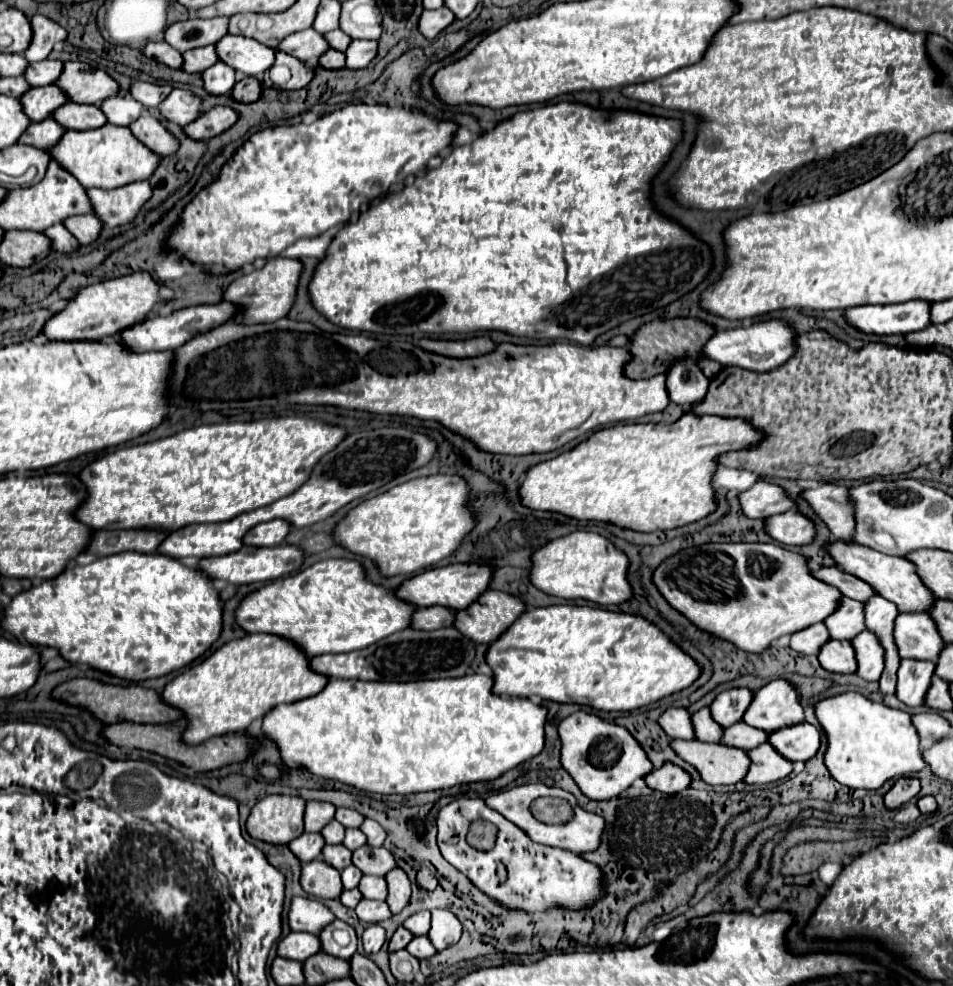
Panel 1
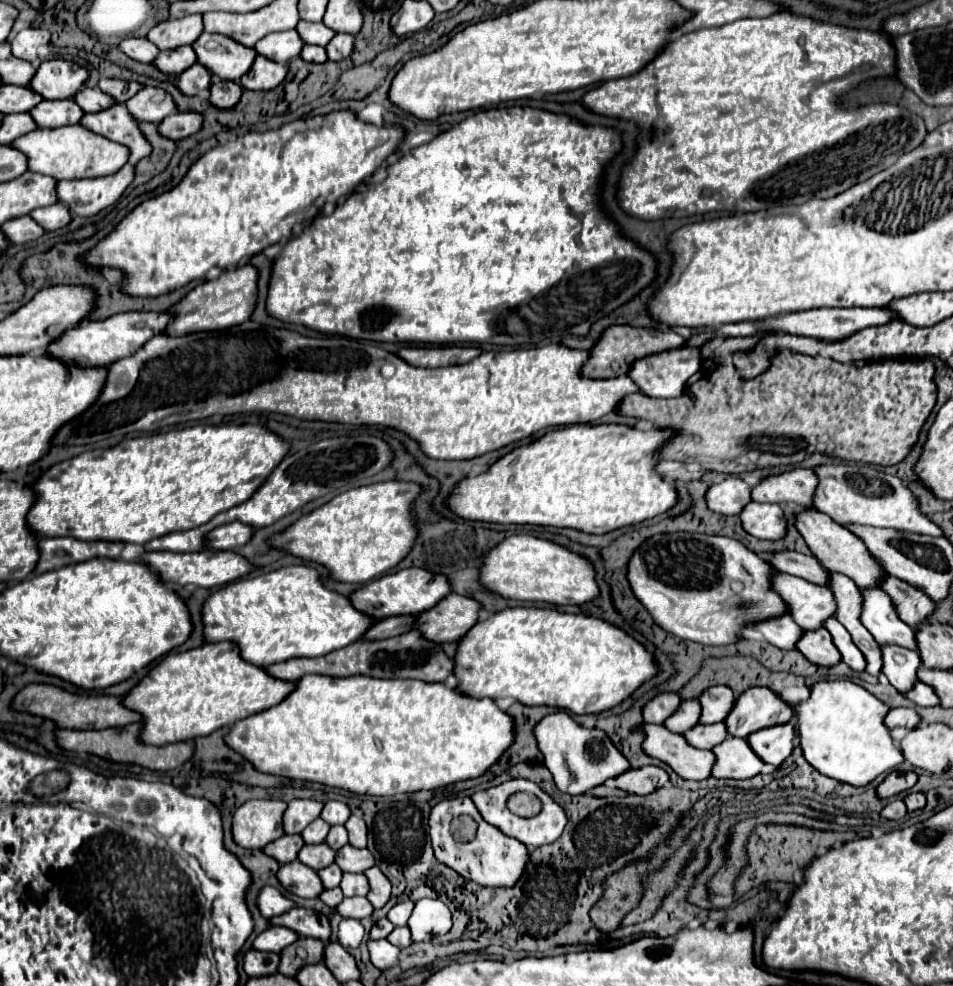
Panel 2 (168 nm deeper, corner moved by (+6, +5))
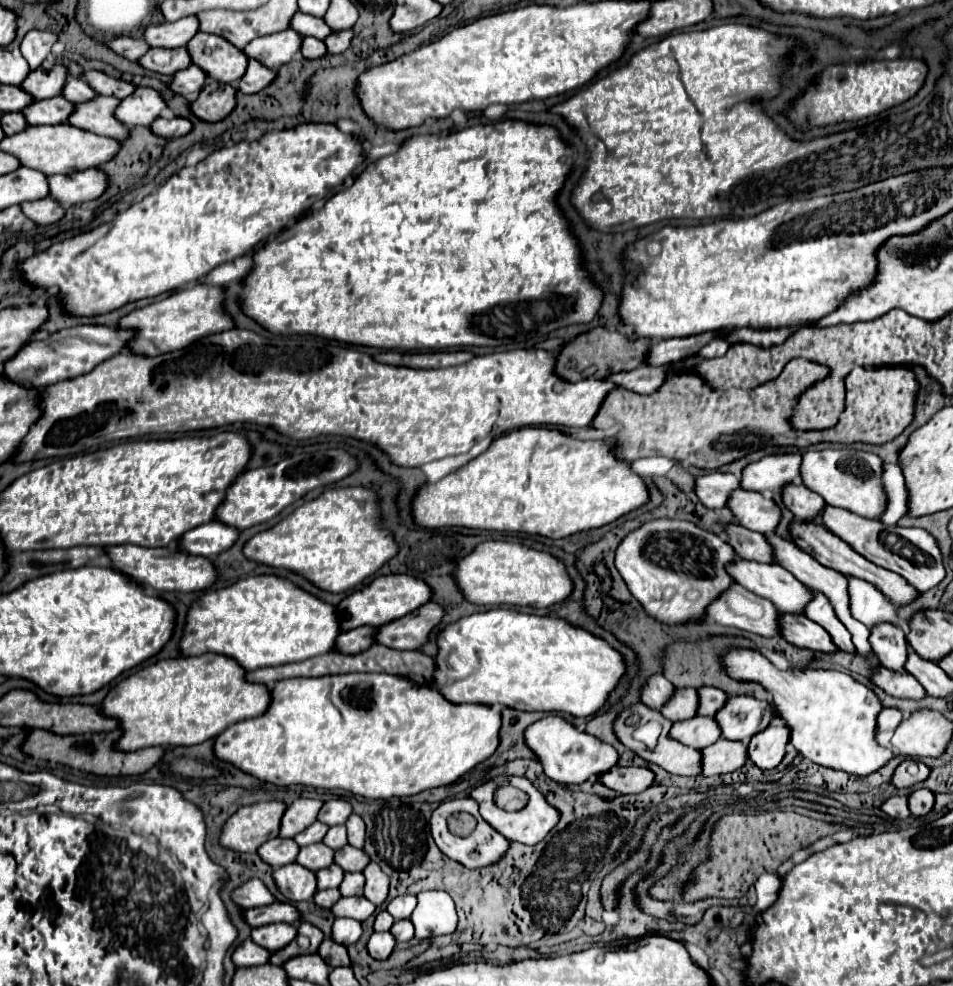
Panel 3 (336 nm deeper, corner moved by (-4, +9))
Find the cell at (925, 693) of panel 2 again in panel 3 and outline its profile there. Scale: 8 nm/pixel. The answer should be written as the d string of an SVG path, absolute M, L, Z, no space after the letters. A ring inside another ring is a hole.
M881 667L879 671L873 673L871 681L893 697L903 697L903 699L927 697L927 691L923 691L923 685L909 673L897 673L897 671Z

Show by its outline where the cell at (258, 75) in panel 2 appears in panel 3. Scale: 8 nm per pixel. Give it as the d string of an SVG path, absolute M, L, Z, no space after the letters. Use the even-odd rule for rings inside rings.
M251 59L245 75L243 75L243 77L239 79L239 83L237 83L237 89L239 89L241 93L247 93L247 95L257 93L257 91L265 89L265 87L275 79L275 75L277 75L275 69L269 69L269 67L265 67L263 63Z

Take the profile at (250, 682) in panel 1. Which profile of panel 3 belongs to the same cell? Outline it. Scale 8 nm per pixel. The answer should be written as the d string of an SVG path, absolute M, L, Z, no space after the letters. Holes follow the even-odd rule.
M203 653L199 657L175 657L175 659L163 659L149 667L143 667L141 671L133 673L131 677L117 683L101 703L101 711L111 717L121 719L123 739L117 741L117 747L121 751L137 751L153 745L197 745L207 739L213 739L229 727L231 723L259 717L263 711L267 711L271 703L271 689L261 683L251 683L245 679L245 669L231 657L219 655L219 653Z

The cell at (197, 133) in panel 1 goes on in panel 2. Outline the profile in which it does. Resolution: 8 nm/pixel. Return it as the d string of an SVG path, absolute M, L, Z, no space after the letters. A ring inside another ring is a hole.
M175 111L167 119L159 121L159 125L157 125L159 135L173 139L173 141L181 141L189 135L195 135L199 129L201 129L201 115L179 113L179 111Z

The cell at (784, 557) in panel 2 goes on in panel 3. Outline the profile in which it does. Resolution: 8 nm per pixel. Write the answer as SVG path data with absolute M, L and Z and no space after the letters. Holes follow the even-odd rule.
M731 523L727 527L727 541L733 545L741 559L759 561L759 563L775 563L773 547L769 545L767 537L755 533L751 529L741 527L739 523Z

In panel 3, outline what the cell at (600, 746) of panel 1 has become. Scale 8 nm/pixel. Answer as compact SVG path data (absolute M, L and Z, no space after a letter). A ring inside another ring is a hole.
M553 713L529 725L525 731L525 741L535 751L537 759L541 761L545 775L565 785L585 783L593 775L603 775L611 771L619 761L619 753L615 751L615 747L597 739L595 735L579 731L567 719L563 719L561 715L553 715Z

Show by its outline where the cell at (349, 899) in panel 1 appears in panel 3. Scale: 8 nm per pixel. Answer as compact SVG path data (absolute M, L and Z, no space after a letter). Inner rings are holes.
M327 889L327 891L319 891L319 893L315 895L315 903L317 903L319 907L325 907L325 909L333 907L333 905L337 903L337 899L341 899L341 895L339 895L339 891L337 891L337 889Z

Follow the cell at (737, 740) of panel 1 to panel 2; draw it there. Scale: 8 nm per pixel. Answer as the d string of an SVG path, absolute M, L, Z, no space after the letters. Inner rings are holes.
M697 723L689 731L683 733L685 741L697 749L713 749L717 743L725 741L727 727L725 723L713 723L713 725L701 725Z

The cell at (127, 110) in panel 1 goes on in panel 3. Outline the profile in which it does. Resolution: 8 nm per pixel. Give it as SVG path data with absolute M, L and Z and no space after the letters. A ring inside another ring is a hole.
M69 77L65 87L63 87L63 93L61 93L65 99L69 99L71 103L85 103L87 99L95 99L97 93L91 91L89 83L83 81L83 79L75 79L75 77Z

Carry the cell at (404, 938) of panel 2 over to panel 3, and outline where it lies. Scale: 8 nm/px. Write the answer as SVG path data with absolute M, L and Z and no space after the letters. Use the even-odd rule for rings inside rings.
M403 919L403 921L395 921L395 925L391 927L391 935L401 943L401 941L411 941L413 935L415 935L415 929L413 929L413 923L409 919Z

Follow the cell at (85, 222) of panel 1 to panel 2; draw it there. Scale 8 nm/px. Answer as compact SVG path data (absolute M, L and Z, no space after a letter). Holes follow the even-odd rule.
M55 203L55 205L39 207L39 209L31 211L29 217L33 217L45 231L55 231L55 229L65 227L73 215L69 215L69 211L65 211L63 203Z

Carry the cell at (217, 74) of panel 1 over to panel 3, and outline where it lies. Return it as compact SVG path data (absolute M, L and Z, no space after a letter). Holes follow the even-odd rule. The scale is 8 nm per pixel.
M191 65L191 67L179 71L179 73L173 77L171 83L169 83L169 87L171 87L177 95L183 95L183 97L187 97L187 99L193 101L193 99L199 95L199 91L203 89L205 79L207 79L207 75L203 73L203 69L199 69L197 65Z

